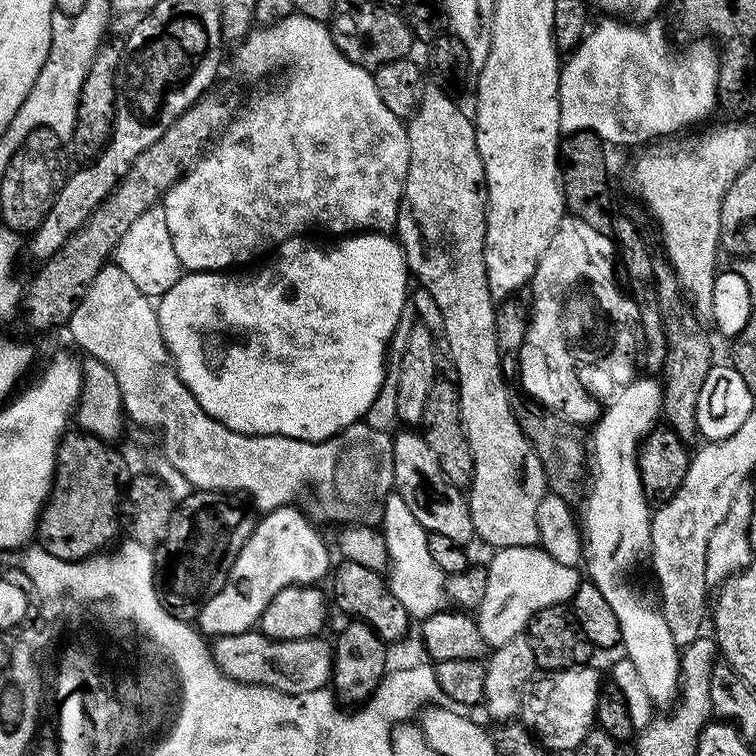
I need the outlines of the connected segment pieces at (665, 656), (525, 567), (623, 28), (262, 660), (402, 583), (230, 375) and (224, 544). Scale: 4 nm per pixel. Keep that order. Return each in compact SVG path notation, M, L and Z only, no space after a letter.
M641 378L633 379L632 383L627 385L628 396L624 396L624 400L620 400L620 404L616 404L616 408L612 408L612 412L599 413L598 419L595 421L594 427L596 429L592 432L592 440L590 436L590 475L586 480L586 491L583 493L582 501L584 500L584 509L578 512L578 524L582 529L583 535L583 567L588 567L587 579L594 586L598 586L598 590L602 590L602 595L606 598L606 602L610 602L611 608L614 609L615 616L618 617L618 630L620 631L620 644L622 649L624 648L623 655L630 662L634 662L634 666L638 666L638 675L642 677L642 683L646 685L646 690L650 694L653 705L660 706L660 704L671 705L673 701L677 699L678 693L680 691L680 653L681 649L676 647L674 642L674 637L670 634L670 629L666 626L666 618L660 613L659 607L650 605L644 601L644 596L639 592L638 589L634 588L630 581L628 581L628 576L624 572L628 572L640 559L647 557L649 555L650 549L652 547L652 539L650 538L650 530L652 529L652 514L653 509L648 508L650 505L650 498L644 492L644 483L640 477L640 445L644 443L644 439L648 436L648 433L652 431L653 428L657 427L658 421L662 416L662 409L664 406L664 389L662 387L661 381L656 378L648 378L652 380L640 380Z
M540 546L498 548L491 555L492 561L486 564L486 594L474 615L485 645L492 650L521 635L538 610L555 604L567 605L582 583L576 568L556 562Z
M604 18L604 21L596 29L589 31L581 39L575 48L571 49L569 60L563 61L560 69L560 130L561 133L570 132L593 132L601 140L612 144L640 144L647 145L657 138L668 138L681 130L688 130L691 124L696 124L699 120L704 120L715 108L718 108L718 93L720 91L720 61L718 59L718 48L711 39L700 38L697 44L689 46L685 52L679 52L676 48L668 45L668 32L664 29L664 24L660 18L648 18L643 22L628 22L623 24L620 18Z
M259 630L218 636L210 644L212 658L224 675L239 684L261 684L286 694L306 694L325 687L332 678L333 649L333 645L320 636L272 640Z
M390 495L384 500L382 509L382 531L386 550L388 551L388 570L386 579L394 598L402 602L413 621L422 622L430 614L441 611L445 607L444 592L445 574L438 570L434 558L430 558L428 549L429 532L410 514L410 506L402 502L398 495Z
M375 232L349 234L337 239L335 241L336 245L334 245L333 248L319 248L312 240L315 239L305 238L303 235L291 236L288 240L284 240L275 249L274 255L276 255L276 257L274 257L269 264L262 265L257 272L248 272L252 270L188 272L187 274L181 275L180 280L174 283L174 286L172 286L170 290L166 290L164 296L159 297L158 303L155 305L156 321L160 327L160 338L167 355L174 361L174 367L178 375L180 375L180 381L192 391L194 398L198 398L198 402L202 406L202 410L206 410L206 414L210 414L215 420L222 422L230 430L241 432L247 436L289 436L290 438L298 438L299 440L325 440L331 436L337 436L346 426L363 421L370 410L370 402L374 402L374 398L378 398L380 387L384 381L384 366L388 354L388 339L392 337L394 326L398 326L398 318L402 314L402 306L409 303L410 300L410 283L408 284L408 280L410 281L410 273L408 271L408 261L404 259L404 250L391 235L377 234Z
M196 490L179 501L172 509L170 526L166 530L166 538L158 545L158 559L155 561L155 574L158 577L162 606L174 618L187 622L195 621L199 617L202 606L206 606L206 602L214 598L214 594L218 594L222 586L226 586L230 566L234 566L234 558L238 558L242 546L246 546L257 523L257 513L250 507L249 501L240 494Z

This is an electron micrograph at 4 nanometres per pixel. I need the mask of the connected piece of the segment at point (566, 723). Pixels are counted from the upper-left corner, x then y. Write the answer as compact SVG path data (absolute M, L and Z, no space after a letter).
M588 664L564 668L561 672L544 672L537 675L524 691L519 719L549 753L575 753L582 738L586 738L596 724L601 687L602 679Z

